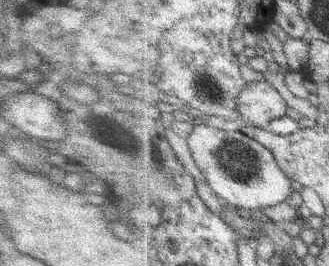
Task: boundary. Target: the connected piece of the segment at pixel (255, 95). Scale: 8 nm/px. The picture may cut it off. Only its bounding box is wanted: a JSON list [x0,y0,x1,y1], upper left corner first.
[239,78,290,127]

